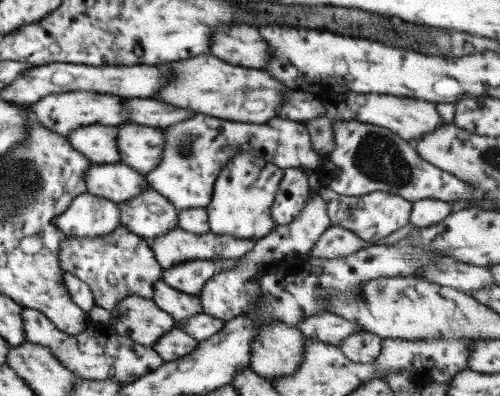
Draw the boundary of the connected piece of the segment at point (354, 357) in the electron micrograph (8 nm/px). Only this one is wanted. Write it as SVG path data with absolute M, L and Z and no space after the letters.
M359 330L342 339L338 348L352 362L371 363L380 354L381 340L375 334Z

